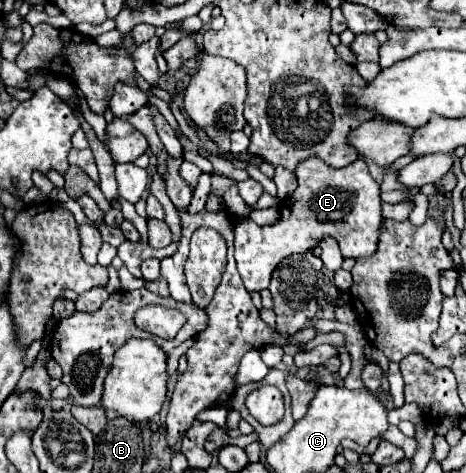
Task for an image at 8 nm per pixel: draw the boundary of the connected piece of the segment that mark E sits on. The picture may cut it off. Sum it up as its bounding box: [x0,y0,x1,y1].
[236,159,382,291]

